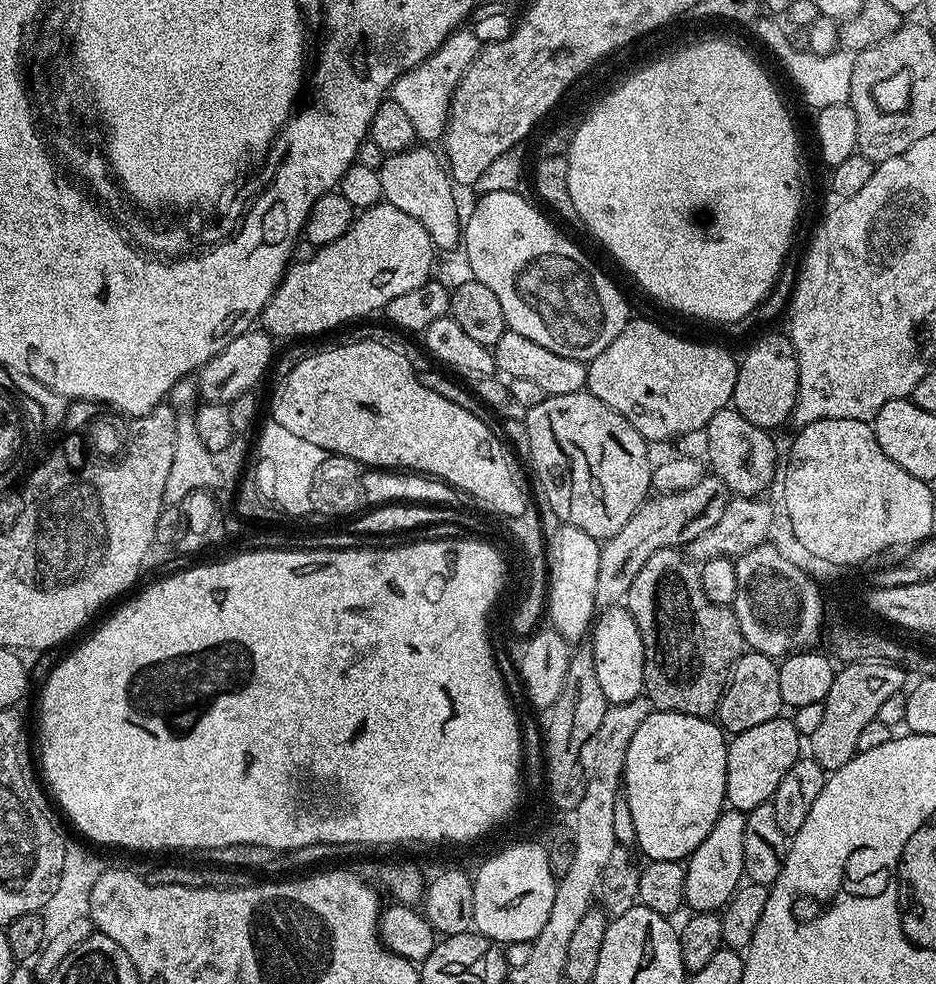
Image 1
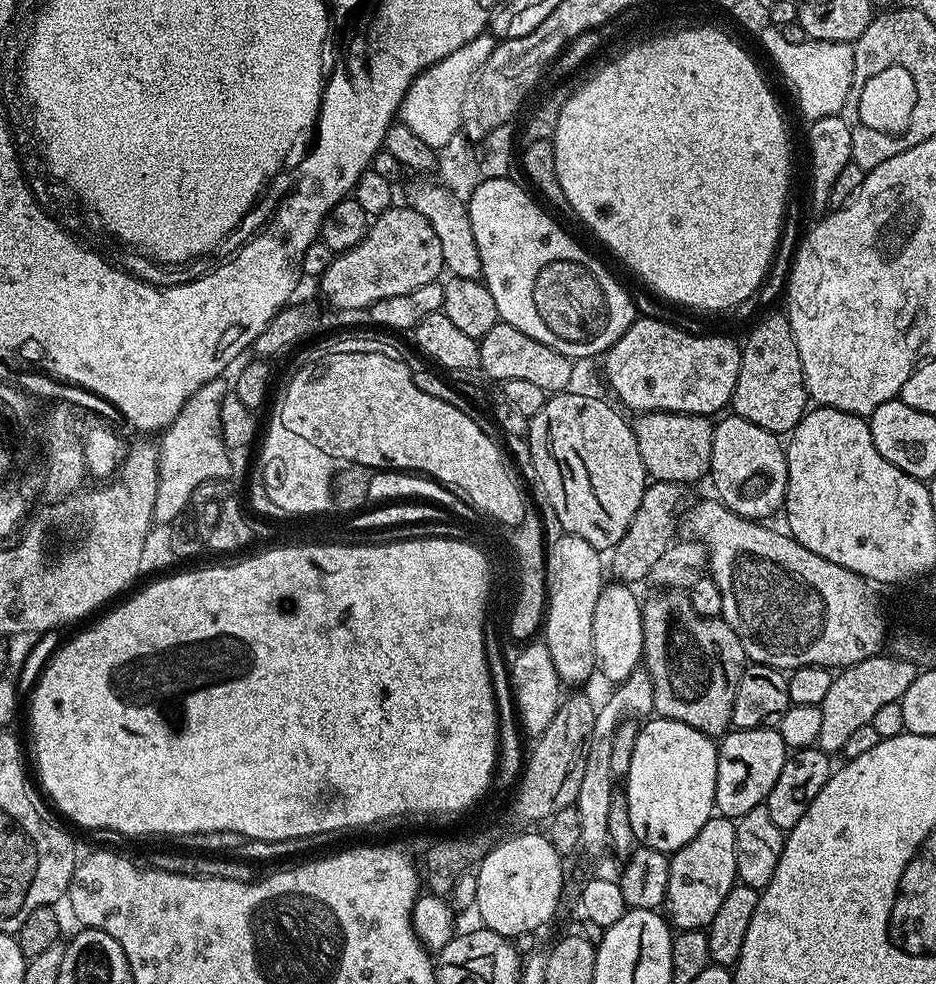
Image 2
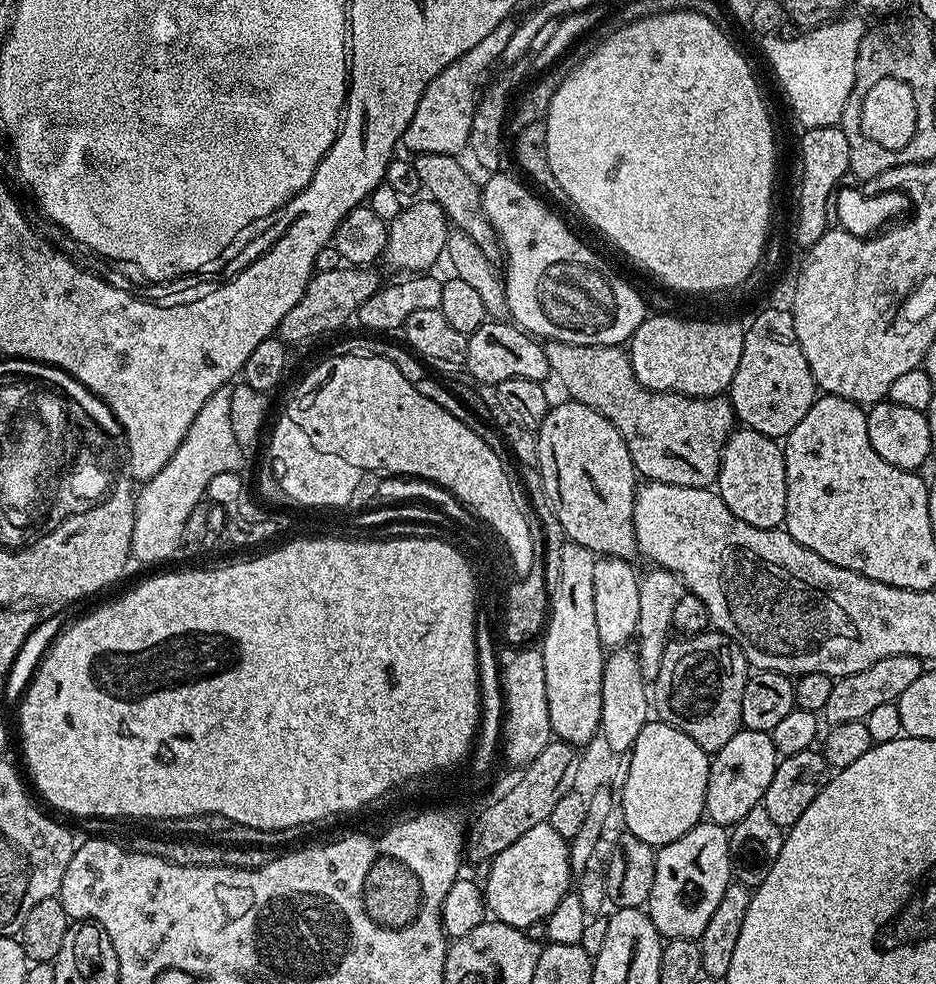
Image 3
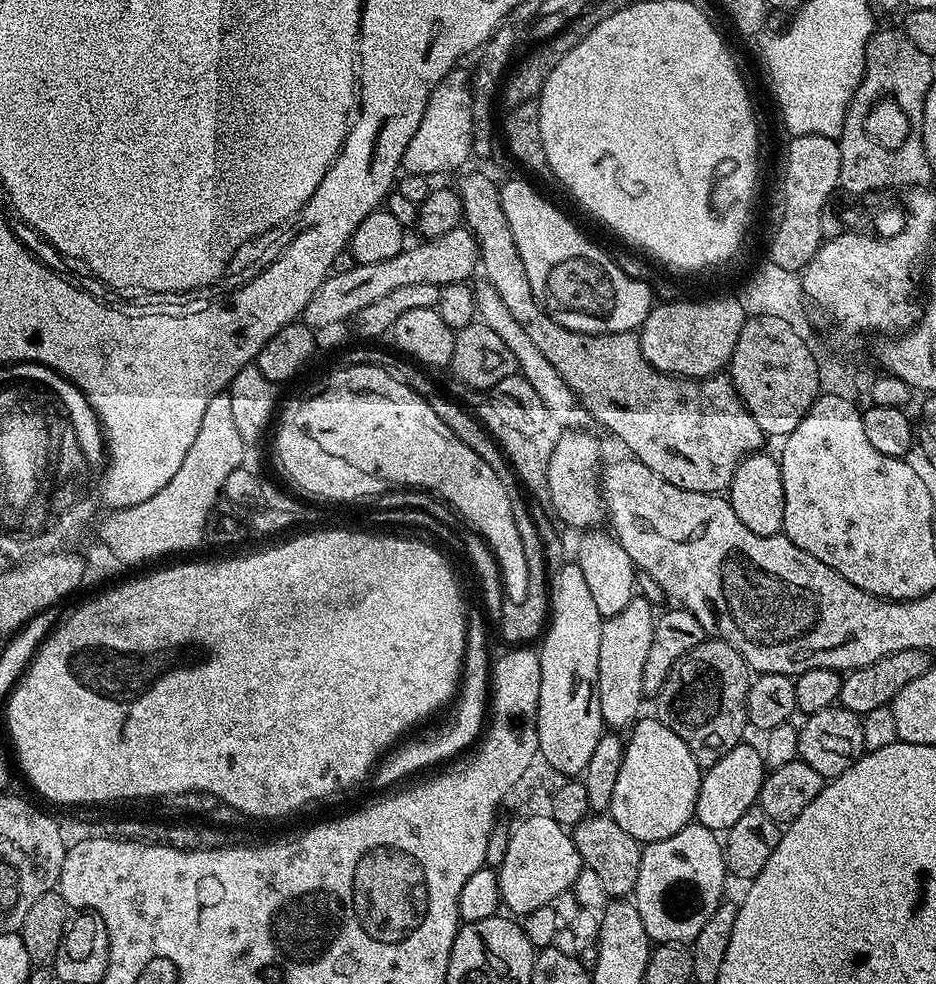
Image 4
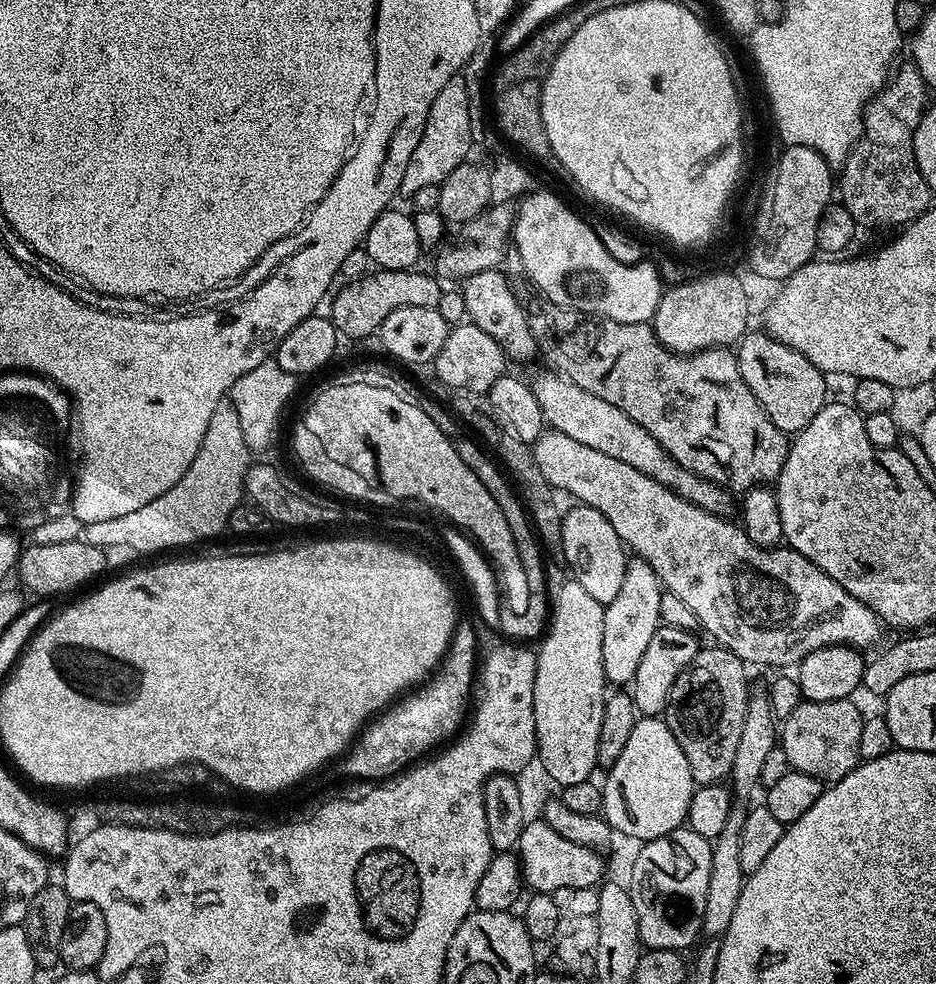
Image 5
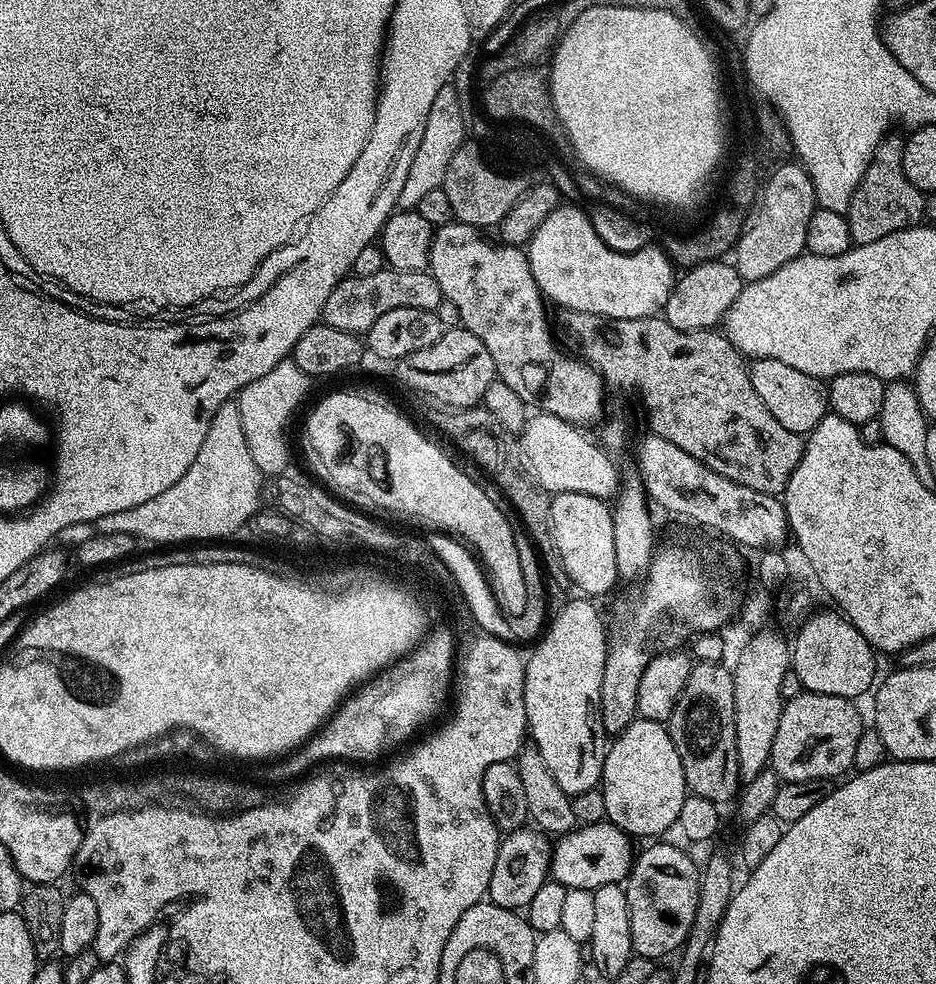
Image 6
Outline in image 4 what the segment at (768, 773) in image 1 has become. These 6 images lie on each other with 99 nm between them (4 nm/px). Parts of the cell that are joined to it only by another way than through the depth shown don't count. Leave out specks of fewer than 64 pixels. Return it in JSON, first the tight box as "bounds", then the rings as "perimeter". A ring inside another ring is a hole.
{"bounds":[694,742,766,834],"perimeter":[[[748,742],[740,743],[734,750],[730,750],[730,754],[718,758],[718,762],[714,762],[714,766],[710,766],[700,777],[700,789],[694,813],[695,823],[706,826],[711,832],[717,834],[727,833],[728,828],[734,826],[734,822],[738,822],[738,818],[742,818],[742,814],[746,814],[746,810],[753,808],[759,801],[760,787],[765,775],[766,769],[761,749],[759,747],[751,748]]]}

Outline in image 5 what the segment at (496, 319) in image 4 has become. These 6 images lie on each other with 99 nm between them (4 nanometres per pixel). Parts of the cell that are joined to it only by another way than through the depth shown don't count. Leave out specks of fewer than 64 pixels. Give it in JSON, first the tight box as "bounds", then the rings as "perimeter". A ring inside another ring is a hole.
{"bounds":[530,368,731,515],"perimeter":[[[542,368],[534,378],[531,377],[530,383],[534,396],[542,407],[545,423],[553,431],[567,434],[574,442],[633,466],[648,477],[654,478],[659,484],[676,491],[680,497],[686,498],[700,509],[716,515],[728,514],[731,495],[721,485],[711,483],[708,479],[686,470],[680,463],[674,462],[672,456],[648,430],[634,422],[629,415],[623,414],[618,407],[590,394],[550,368]]]}

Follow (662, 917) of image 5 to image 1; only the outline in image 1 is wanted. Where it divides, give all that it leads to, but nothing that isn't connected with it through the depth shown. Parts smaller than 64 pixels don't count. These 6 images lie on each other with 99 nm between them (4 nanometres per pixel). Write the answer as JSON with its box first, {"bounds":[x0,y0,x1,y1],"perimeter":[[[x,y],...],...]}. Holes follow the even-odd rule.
{"bounds":[684,808,746,913],"perimeter":[[[728,808],[721,812],[716,819],[715,826],[710,830],[706,839],[692,851],[692,855],[687,857],[684,873],[686,882],[684,883],[684,904],[692,907],[693,913],[716,912],[723,909],[728,900],[736,892],[745,879],[744,863],[742,862],[742,838],[746,835],[746,815],[737,808]]]}

